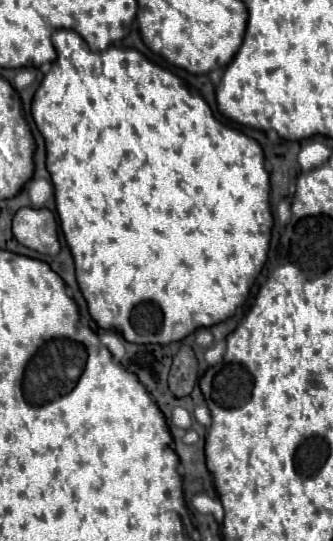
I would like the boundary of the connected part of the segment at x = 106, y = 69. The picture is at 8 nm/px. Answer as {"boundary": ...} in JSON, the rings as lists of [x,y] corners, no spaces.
{"boundary":[[[69,29],[55,31],[53,45],[57,51],[57,59],[49,69],[49,73],[43,77],[33,97],[31,115],[39,133],[45,139],[47,147],[45,163],[55,189],[57,217],[67,247],[75,261],[75,277],[87,301],[89,315],[101,329],[117,331],[123,335],[125,341],[137,345],[147,343],[167,345],[173,341],[181,341],[199,327],[213,327],[229,319],[249,295],[249,289],[255,277],[259,275],[269,251],[273,215],[269,207],[269,173],[263,167],[263,151],[259,143],[243,135],[239,129],[231,129],[225,123],[217,121],[211,107],[203,101],[201,95],[191,93],[177,75],[173,75],[169,69],[163,69],[147,61],[133,48],[110,46],[101,53],[95,53],[77,33]]]}

